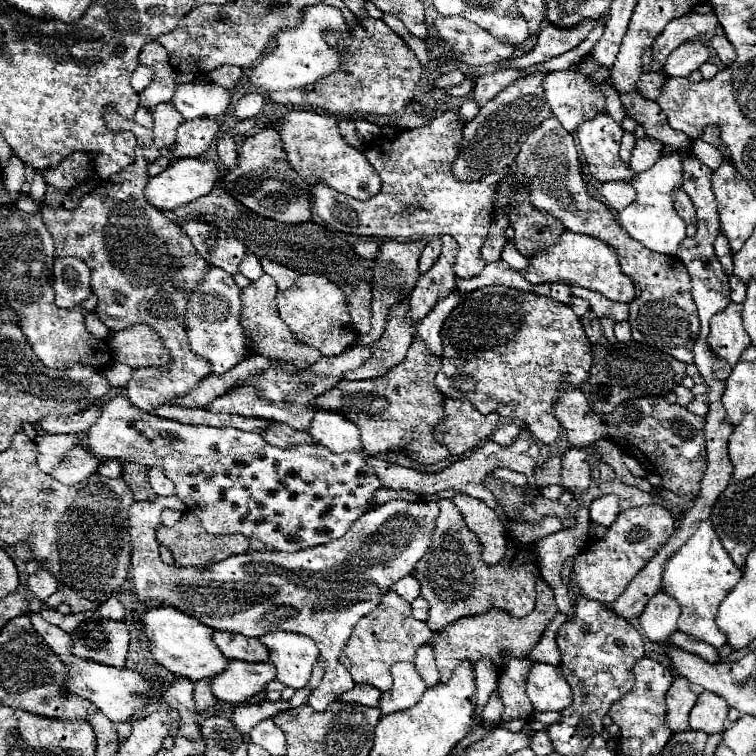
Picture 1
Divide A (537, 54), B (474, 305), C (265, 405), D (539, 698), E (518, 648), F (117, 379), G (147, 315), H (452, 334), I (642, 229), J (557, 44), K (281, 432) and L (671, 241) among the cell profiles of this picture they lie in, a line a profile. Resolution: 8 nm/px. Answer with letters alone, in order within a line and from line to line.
A J
B H
C
D
E
F
G
I L
K

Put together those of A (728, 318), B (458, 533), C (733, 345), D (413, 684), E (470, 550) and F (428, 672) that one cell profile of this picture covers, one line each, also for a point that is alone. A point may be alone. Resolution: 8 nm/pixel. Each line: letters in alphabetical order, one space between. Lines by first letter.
A C
B E
D
F

